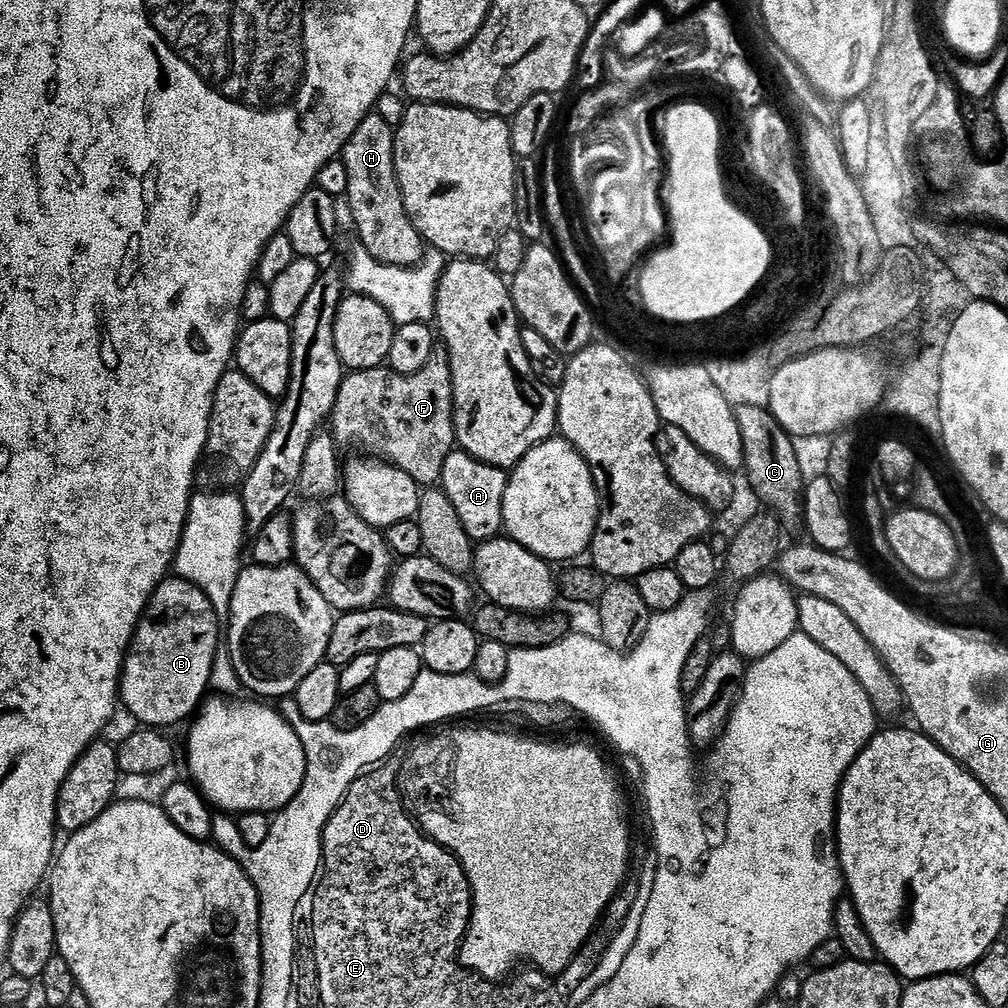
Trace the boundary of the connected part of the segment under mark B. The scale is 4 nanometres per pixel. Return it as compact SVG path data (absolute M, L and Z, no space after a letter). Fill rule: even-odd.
M165 579L148 603L146 619L137 628L134 637L134 652L137 652L142 659L149 660L152 669L149 672L144 668L137 670L136 692L123 693L123 707L125 704L136 716L148 712L148 720L152 723L149 725L156 730L164 730L167 724L176 724L179 720L186 719L188 715L191 717L201 707L200 699L203 698L204 691L209 691L212 683L212 667L216 661L216 653L221 651L221 648L222 622L210 606L206 594L182 579Z

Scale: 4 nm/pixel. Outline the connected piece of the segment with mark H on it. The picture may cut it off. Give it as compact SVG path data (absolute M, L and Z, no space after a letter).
M369 114L361 122L342 153L344 172L348 175L348 208L352 211L352 220L356 223L357 234L360 235L358 244L361 249L386 267L415 268L424 258L426 245L420 239L416 227L412 225L404 209L404 199L396 177L396 138L393 125L388 125L382 117L376 115Z

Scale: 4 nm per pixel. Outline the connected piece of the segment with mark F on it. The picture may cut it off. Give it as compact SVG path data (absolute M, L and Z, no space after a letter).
M433 351L430 362L426 362L424 369L413 376L398 376L388 370L345 375L338 390L338 398L334 402L330 431L341 449L361 448L364 451L361 453L391 464L393 468L399 468L410 478L414 478L417 485L439 485L444 474L446 458L457 447L452 410L451 366L448 364L447 351Z

